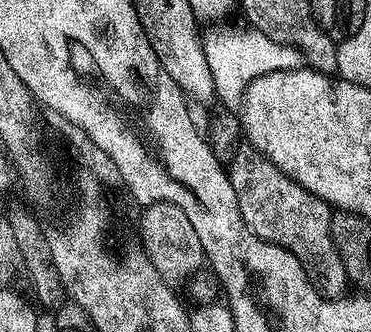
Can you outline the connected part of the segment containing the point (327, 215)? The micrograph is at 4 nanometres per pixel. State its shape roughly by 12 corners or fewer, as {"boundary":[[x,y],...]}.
{"boundary":[[248,144],[227,162],[239,216],[322,296],[350,280],[333,210]]}

